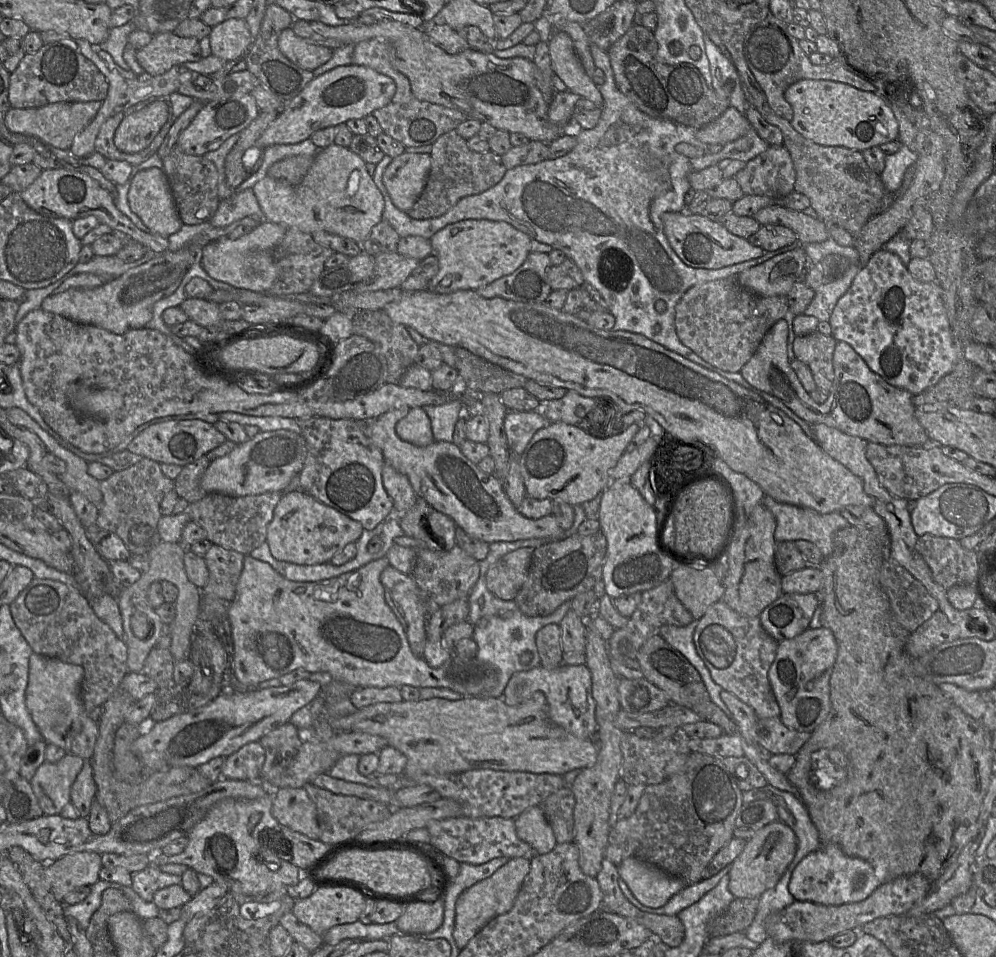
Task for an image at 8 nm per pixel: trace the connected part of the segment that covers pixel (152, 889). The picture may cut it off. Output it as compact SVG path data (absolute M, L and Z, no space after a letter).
M149 864L139 872L131 873L132 889L145 901L152 902L156 891L172 884L182 885L182 877L164 873L159 866Z

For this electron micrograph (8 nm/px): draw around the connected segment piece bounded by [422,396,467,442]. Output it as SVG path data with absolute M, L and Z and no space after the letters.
M452 396L441 405L426 405L422 408L430 418L435 441L452 442L455 424L467 409L465 402Z

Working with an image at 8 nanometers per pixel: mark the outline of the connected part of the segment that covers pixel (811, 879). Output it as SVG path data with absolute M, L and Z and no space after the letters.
M826 843L799 862L791 875L788 890L796 901L836 906L860 902L881 884L878 871L870 862L847 856L838 845Z

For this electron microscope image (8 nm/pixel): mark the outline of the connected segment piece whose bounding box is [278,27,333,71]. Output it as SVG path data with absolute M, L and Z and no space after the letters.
M291 27L280 33L278 47L291 62L310 71L326 63L333 53L333 50L328 47L316 45L298 37Z

